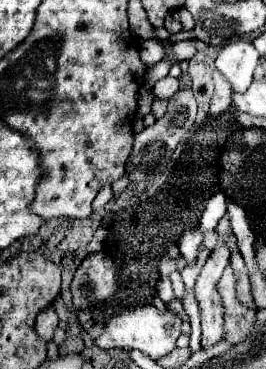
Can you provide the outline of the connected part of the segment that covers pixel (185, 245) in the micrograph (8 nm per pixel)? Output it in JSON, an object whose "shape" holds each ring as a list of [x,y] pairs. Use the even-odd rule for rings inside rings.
{"shape":[[[190,225],[190,227],[184,229],[184,233],[180,235],[180,241],[178,241],[176,245],[178,245],[180,253],[186,257],[188,265],[194,263],[200,243],[202,243],[202,231],[198,229],[198,225]]]}

